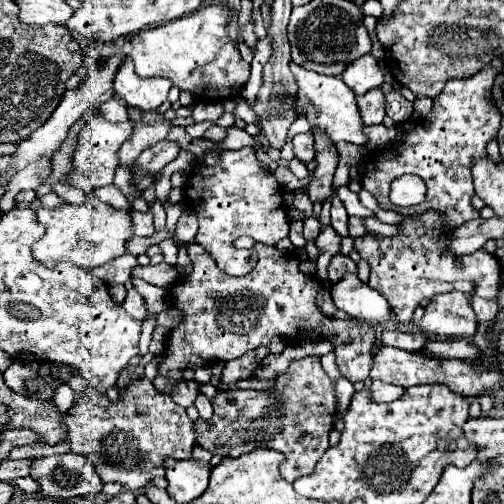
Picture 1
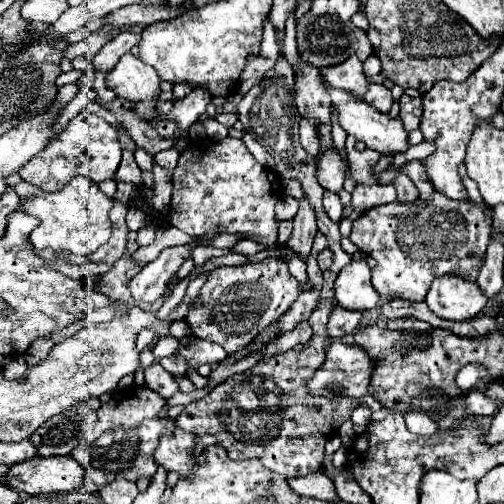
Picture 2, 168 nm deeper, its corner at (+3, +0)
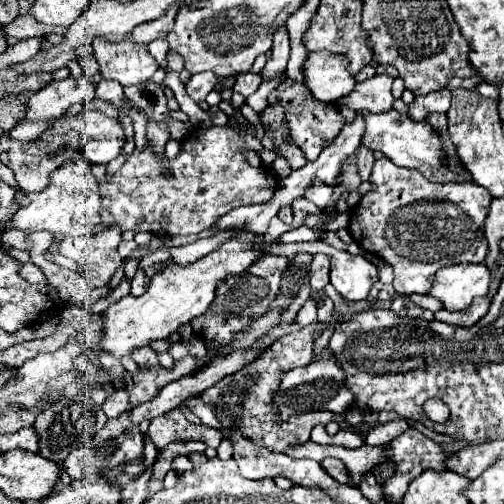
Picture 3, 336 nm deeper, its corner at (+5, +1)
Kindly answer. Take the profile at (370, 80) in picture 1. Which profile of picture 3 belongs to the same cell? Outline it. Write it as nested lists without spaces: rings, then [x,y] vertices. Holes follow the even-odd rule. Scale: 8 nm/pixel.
[[[328,51],[308,53],[304,75],[310,93],[314,93],[314,97],[322,103],[332,103],[352,93],[356,85],[354,75],[348,71],[348,59]]]

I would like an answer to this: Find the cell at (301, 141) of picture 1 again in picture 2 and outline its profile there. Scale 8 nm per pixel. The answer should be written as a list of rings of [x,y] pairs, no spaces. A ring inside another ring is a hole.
[[[314,118],[300,120],[300,142],[308,154],[318,156],[320,152],[320,136],[318,136],[318,122]]]

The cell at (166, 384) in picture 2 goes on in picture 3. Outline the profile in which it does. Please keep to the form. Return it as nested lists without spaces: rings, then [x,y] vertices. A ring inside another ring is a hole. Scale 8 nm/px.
[[[138,349],[134,353],[134,361],[138,365],[142,365],[142,367],[154,367],[154,365],[158,365],[158,357],[156,357],[156,353],[152,349]]]

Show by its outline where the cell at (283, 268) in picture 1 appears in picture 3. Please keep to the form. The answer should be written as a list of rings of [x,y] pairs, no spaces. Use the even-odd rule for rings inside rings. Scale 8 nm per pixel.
[[[262,255],[240,275],[228,275],[216,287],[216,297],[208,311],[200,319],[192,321],[192,329],[200,333],[202,339],[216,343],[216,347],[232,343],[232,339],[238,333],[244,333],[256,319],[260,319],[270,309],[270,303],[276,299],[276,293],[280,291],[280,275],[286,269],[286,265],[286,257]]]

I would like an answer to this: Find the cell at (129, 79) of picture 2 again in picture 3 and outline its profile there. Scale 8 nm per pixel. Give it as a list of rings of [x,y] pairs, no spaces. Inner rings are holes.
[[[128,37],[122,43],[108,45],[106,41],[94,41],[94,55],[104,79],[114,79],[122,87],[148,81],[160,65],[152,59],[146,47],[128,45]]]

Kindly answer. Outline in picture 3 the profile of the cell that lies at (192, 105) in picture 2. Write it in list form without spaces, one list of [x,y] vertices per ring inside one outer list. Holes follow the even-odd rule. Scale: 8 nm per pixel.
[[[196,73],[186,85],[186,93],[196,101],[204,101],[206,95],[216,87],[216,75],[214,73]]]

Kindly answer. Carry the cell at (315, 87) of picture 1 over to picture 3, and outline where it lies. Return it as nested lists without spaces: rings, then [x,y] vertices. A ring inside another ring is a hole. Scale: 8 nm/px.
[[[390,109],[386,113],[370,113],[370,111],[358,111],[360,117],[366,123],[364,135],[362,135],[362,145],[372,149],[372,151],[382,151],[390,161],[394,161],[400,167],[412,167],[420,169],[428,181],[436,183],[448,183],[448,181],[470,181],[468,171],[452,173],[450,169],[442,169],[440,161],[446,159],[446,151],[442,149],[438,131],[434,131],[426,121],[414,123],[406,113],[398,113],[396,109]]]

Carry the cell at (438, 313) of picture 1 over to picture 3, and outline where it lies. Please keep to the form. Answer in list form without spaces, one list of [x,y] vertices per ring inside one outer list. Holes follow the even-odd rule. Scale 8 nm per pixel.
[[[450,265],[434,275],[428,291],[430,297],[442,301],[446,311],[466,311],[476,297],[486,297],[490,271],[480,265]]]

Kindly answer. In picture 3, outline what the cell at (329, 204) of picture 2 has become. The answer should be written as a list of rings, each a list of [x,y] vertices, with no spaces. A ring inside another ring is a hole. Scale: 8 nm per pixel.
[[[316,181],[316,185],[312,185],[312,189],[308,189],[308,193],[304,193],[304,197],[308,201],[312,201],[314,205],[318,205],[320,209],[324,209],[324,207],[330,205],[332,193],[334,193],[334,189],[328,189],[328,185]]]

